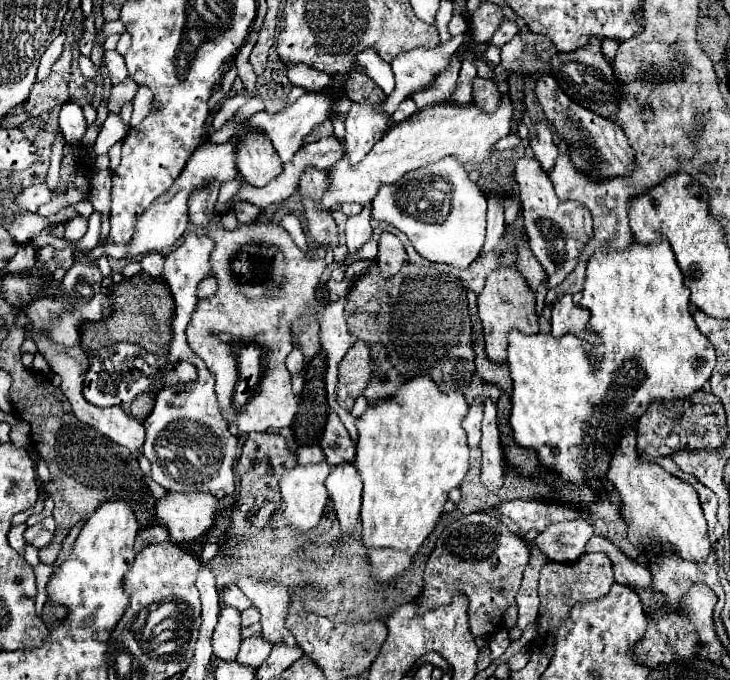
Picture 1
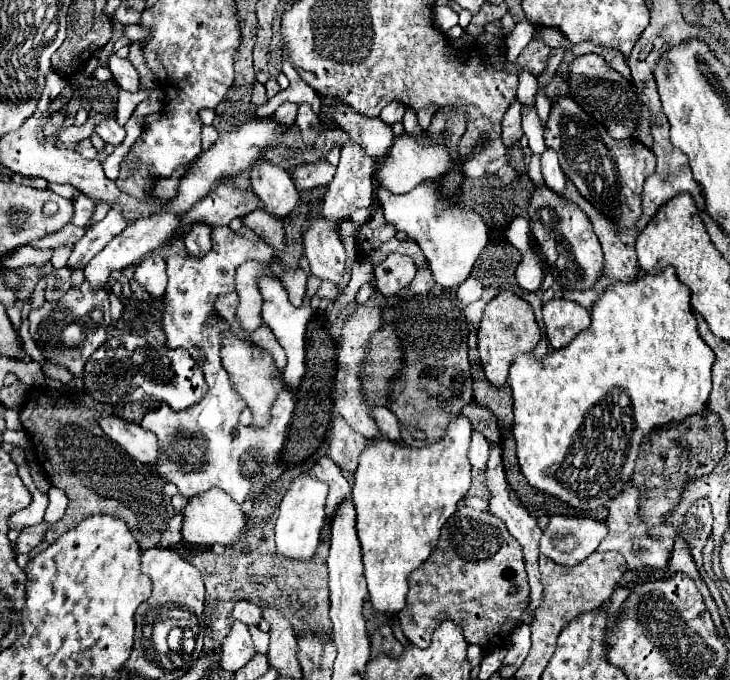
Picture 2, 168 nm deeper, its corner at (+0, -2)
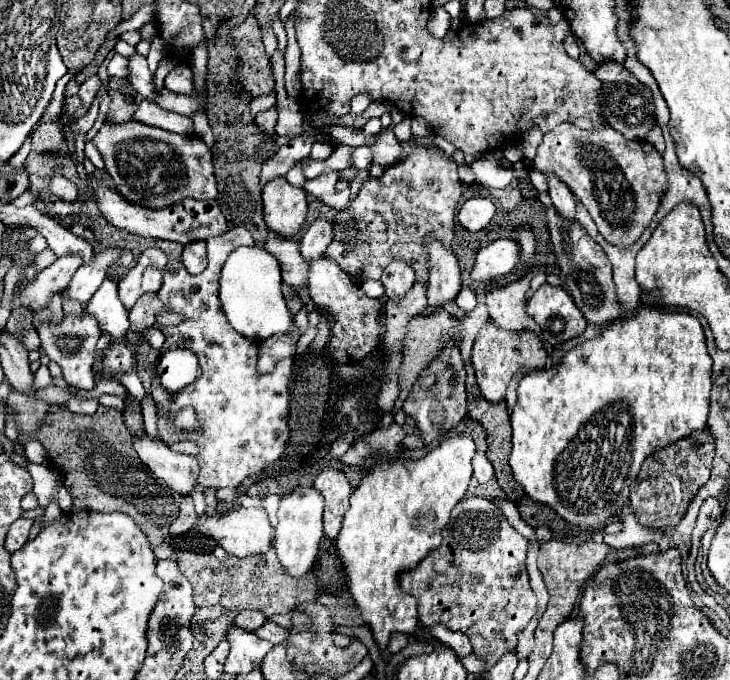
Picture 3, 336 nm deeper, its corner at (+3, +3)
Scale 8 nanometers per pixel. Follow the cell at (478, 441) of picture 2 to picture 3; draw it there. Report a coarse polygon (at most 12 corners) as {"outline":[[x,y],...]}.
{"outline":[[484,453],[472,459],[478,483],[494,477],[494,467]]}

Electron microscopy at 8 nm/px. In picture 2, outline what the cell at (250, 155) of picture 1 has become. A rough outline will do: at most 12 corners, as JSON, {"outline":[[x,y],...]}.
{"outline":[[267,160],[251,168],[251,188],[279,218],[299,202],[287,170]]}

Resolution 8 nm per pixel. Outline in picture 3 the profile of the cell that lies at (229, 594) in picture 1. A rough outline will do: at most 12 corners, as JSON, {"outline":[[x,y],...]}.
{"outline":[[242,611],[236,617],[236,627],[256,631],[266,623],[258,611]]}

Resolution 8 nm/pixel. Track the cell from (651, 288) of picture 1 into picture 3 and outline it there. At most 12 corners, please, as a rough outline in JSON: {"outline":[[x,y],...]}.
{"outline":[[688,313],[632,317],[526,375],[514,479],[604,529],[644,459],[706,429]]}

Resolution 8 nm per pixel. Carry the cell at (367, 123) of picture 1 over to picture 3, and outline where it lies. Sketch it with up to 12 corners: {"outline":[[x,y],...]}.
{"outline":[[316,219],[300,241],[306,261],[324,255],[332,239],[332,227]]}

